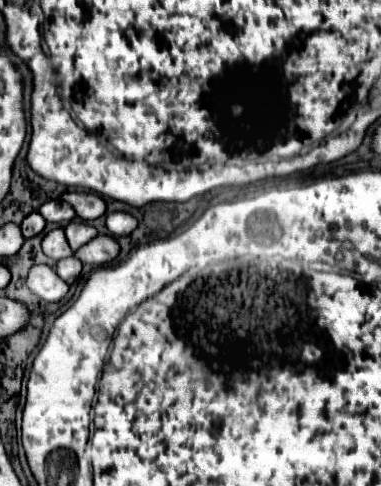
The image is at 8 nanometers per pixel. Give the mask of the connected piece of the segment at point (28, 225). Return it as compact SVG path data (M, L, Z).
M39 213L27 215L27 217L23 219L23 223L21 223L21 231L23 231L23 237L25 237L25 239L39 235L39 233L43 231L43 227L45 227L45 219L43 219Z

